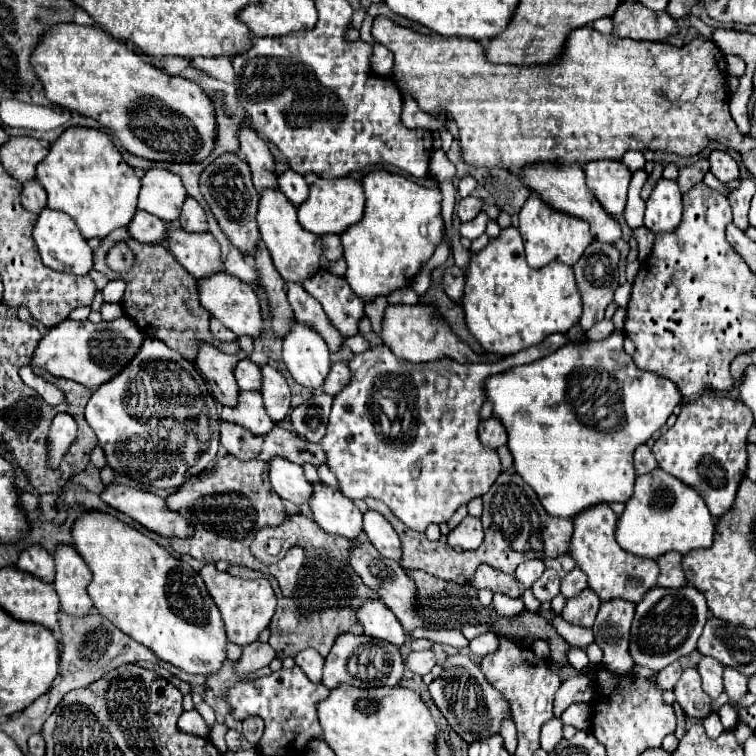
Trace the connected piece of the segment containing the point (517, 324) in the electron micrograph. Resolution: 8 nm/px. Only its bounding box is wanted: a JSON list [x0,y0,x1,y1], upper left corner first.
[461,226,581,354]

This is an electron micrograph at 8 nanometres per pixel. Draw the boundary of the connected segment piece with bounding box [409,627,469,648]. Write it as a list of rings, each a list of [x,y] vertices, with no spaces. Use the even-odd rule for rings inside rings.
[[[417,627],[409,632],[412,640],[419,638],[427,638],[435,643],[450,645],[455,648],[467,647],[469,641],[463,636],[460,630],[445,629],[428,630],[426,628]]]

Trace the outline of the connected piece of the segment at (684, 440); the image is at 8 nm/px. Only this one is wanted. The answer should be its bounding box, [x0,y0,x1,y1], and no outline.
[653,390,753,518]

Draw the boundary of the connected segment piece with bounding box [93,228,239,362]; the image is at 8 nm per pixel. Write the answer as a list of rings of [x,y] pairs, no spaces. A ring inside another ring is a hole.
[[[119,228],[119,230],[111,232],[109,236],[101,238],[99,248],[93,252],[95,254],[95,266],[93,266],[95,270],[103,272],[109,280],[115,278],[115,274],[105,266],[105,254],[119,240],[127,240],[131,250],[135,252],[133,270],[127,276],[121,276],[127,282],[127,292],[123,294],[121,306],[123,306],[123,312],[143,330],[143,334],[147,338],[157,338],[157,340],[165,342],[169,348],[177,350],[183,358],[187,358],[191,362],[197,356],[199,342],[213,344],[225,354],[237,354],[237,350],[239,350],[237,340],[217,342],[211,338],[209,312],[201,308],[199,298],[197,298],[197,290],[195,290],[197,280],[173,258],[173,254],[163,244],[135,242],[135,238],[131,238],[125,228]]]

